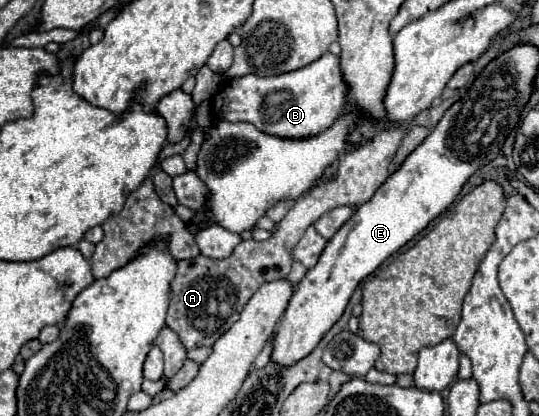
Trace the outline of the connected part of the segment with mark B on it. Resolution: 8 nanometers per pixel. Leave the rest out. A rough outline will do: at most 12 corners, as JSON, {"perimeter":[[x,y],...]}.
{"perimeter":[[339,57],[235,77],[215,117],[309,139],[345,109]]}

